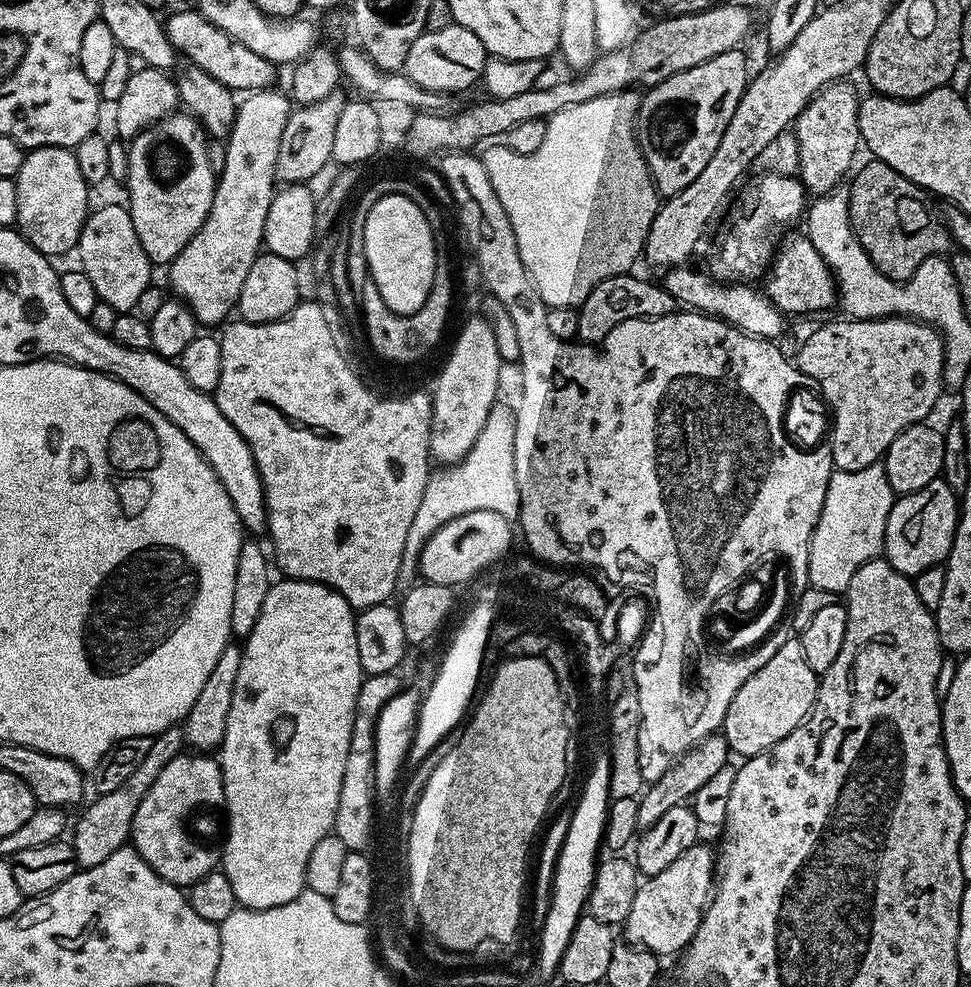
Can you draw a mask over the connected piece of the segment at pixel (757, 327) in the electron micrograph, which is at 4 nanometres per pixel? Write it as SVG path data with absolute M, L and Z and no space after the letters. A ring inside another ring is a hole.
M695 263L680 264L676 268L667 269L663 273L662 287L668 291L685 309L703 312L705 316L715 316L717 320L725 320L738 329L752 336L776 340L784 330L785 315L773 306L772 301L759 289L754 290L744 282L717 282L708 280L710 272L707 267L695 268Z

